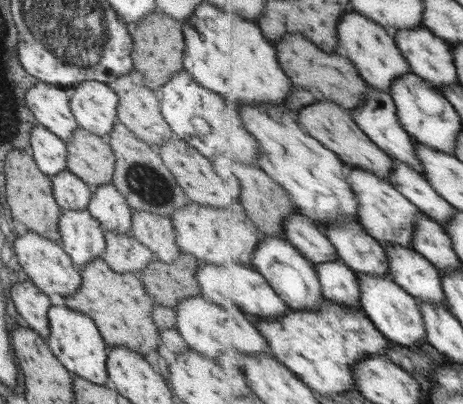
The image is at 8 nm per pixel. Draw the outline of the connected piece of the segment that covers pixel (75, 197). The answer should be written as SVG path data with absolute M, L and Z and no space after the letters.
M67 170L50 180L53 198L62 210L86 210L92 191L81 180Z

